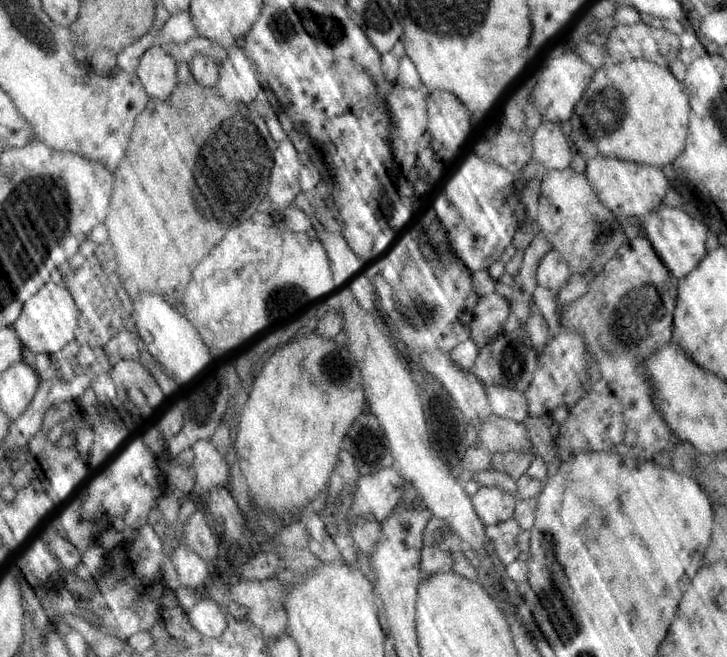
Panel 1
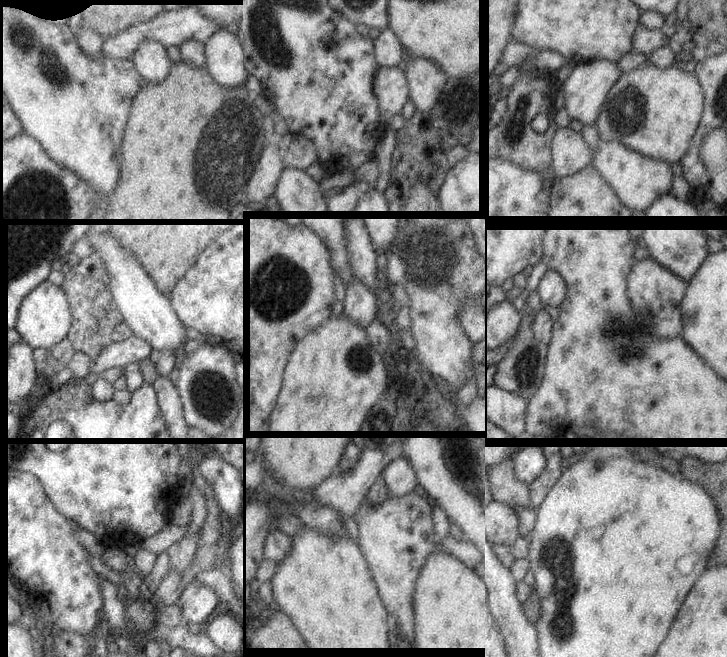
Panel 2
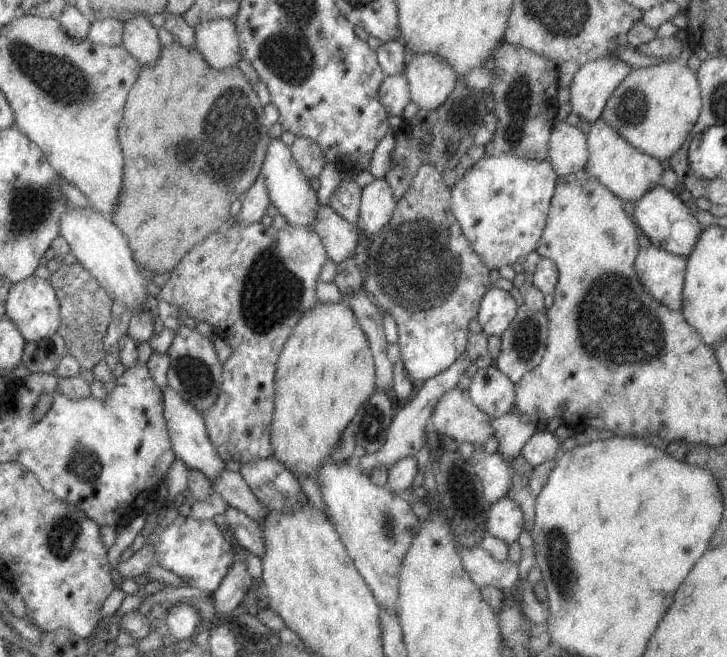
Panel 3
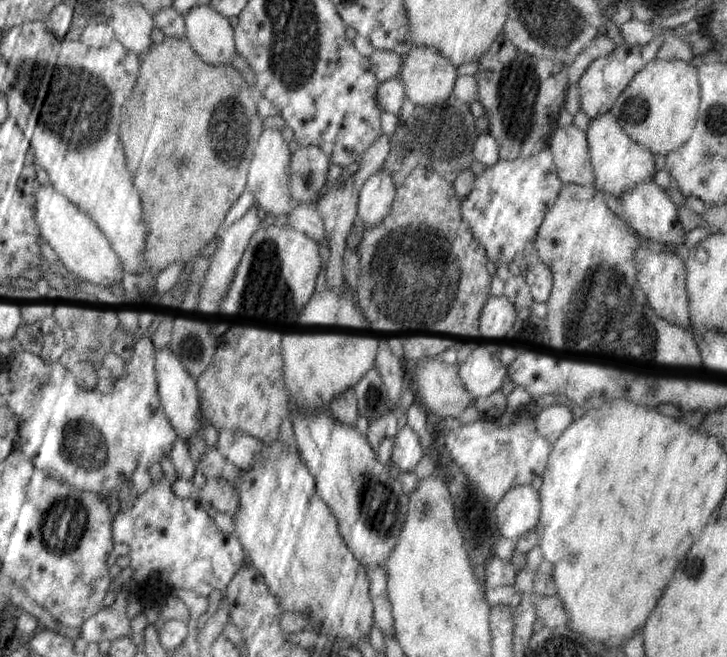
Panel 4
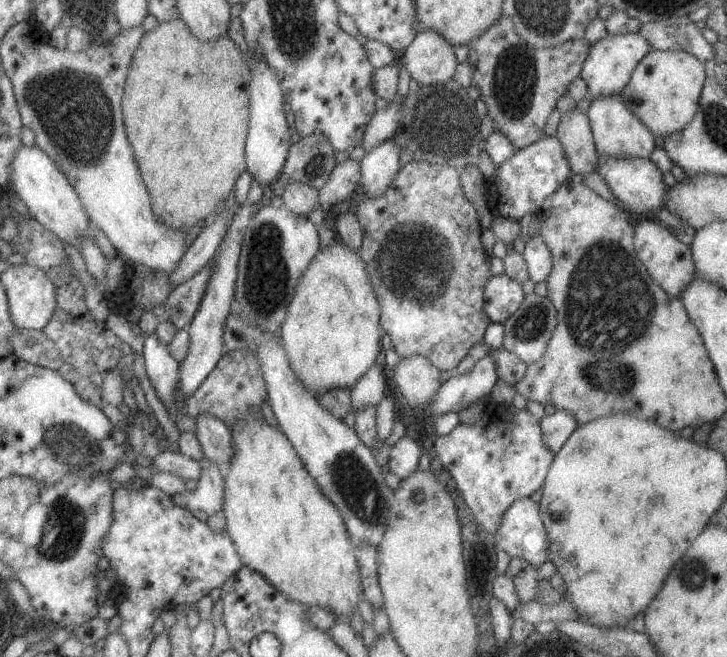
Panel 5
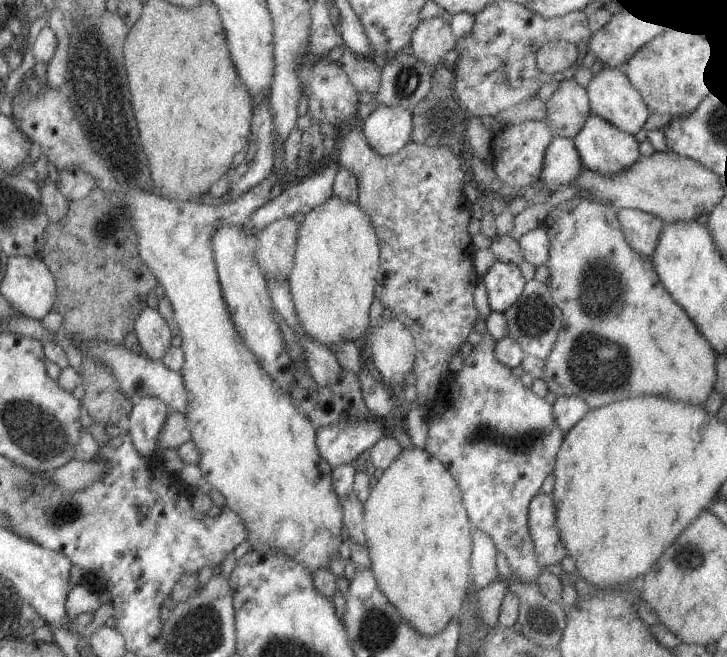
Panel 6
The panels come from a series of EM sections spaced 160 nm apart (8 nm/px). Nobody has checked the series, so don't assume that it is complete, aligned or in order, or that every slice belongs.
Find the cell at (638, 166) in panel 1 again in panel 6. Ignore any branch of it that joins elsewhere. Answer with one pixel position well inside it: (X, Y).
(611, 96)

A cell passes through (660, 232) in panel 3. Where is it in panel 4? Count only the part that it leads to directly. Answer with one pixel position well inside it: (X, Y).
(649, 212)

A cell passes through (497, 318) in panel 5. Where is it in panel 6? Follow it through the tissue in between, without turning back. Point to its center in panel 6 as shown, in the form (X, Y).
(504, 283)

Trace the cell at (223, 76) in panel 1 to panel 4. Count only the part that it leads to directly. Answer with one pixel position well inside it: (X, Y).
(212, 36)

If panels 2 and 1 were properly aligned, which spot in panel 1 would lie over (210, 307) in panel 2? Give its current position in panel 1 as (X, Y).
(213, 312)

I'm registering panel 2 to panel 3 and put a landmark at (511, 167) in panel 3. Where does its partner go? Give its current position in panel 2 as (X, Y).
(515, 163)

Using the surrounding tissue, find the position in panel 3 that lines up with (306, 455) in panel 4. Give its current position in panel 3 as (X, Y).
(304, 469)

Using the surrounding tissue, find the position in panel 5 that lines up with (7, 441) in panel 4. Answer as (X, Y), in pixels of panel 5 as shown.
(6, 450)

